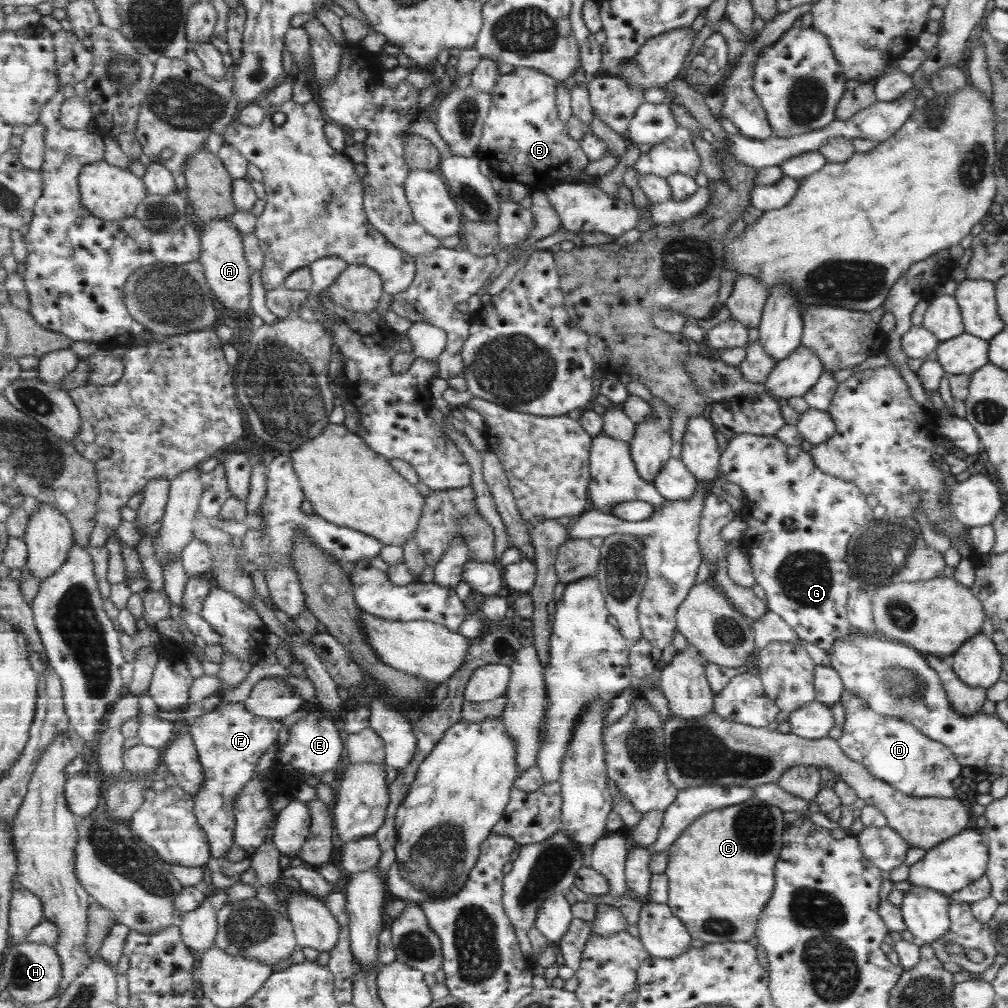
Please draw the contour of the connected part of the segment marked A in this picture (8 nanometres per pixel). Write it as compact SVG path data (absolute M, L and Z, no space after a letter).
M212 219L205 223L202 230L203 255L199 260L204 264L208 280L217 298L227 308L235 312L248 312L252 304L252 266L246 256L245 233L238 225L228 219Z

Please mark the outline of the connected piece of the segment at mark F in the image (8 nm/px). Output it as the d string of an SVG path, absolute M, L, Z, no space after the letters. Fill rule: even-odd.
M245 702L221 704L196 718L191 725L190 732L206 769L206 784L202 792L194 796L197 816L201 826L209 833L213 857L216 859L226 859L237 843L237 817L234 815L236 797L252 782L262 756L268 753L272 744L276 744L284 728L281 721L256 716L248 710Z

